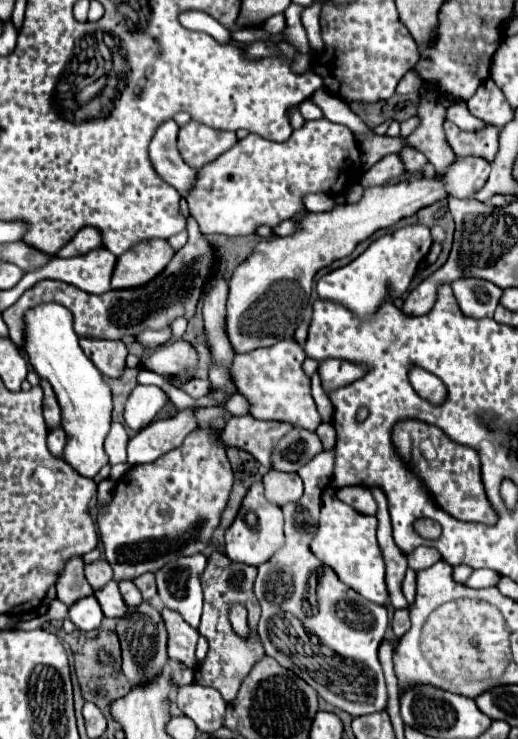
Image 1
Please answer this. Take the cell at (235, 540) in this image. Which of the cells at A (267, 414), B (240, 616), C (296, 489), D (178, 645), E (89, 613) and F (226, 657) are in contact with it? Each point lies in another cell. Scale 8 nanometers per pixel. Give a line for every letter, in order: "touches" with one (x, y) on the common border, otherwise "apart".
A: apart
B: apart
C: touches (266, 497)
D: apart
E: apart
F: touches (238, 561)

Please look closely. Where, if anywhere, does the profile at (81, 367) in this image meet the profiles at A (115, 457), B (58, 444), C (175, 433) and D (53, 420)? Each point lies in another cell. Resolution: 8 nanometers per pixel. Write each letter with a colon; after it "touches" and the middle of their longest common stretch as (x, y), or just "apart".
A: touches (104, 443)
B: touches (66, 440)
C: apart
D: touches (56, 398)

